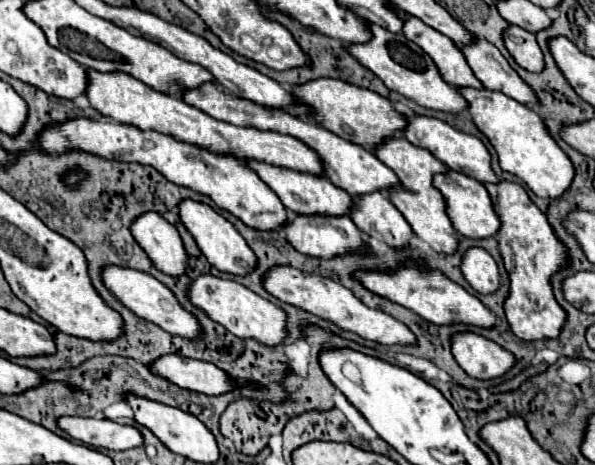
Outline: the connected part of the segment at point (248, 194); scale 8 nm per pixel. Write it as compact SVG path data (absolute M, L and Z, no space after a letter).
M79 118L65 122L65 126L49 126L39 136L39 146L47 154L63 154L65 150L89 150L101 158L119 162L141 162L159 170L169 182L187 186L203 196L209 196L221 210L237 216L245 226L255 230L281 230L287 220L287 210L277 194L241 162L229 162L229 158L217 158L217 154L205 154L197 146L177 142L167 134L153 134L153 130L137 130L111 120L87 120Z

